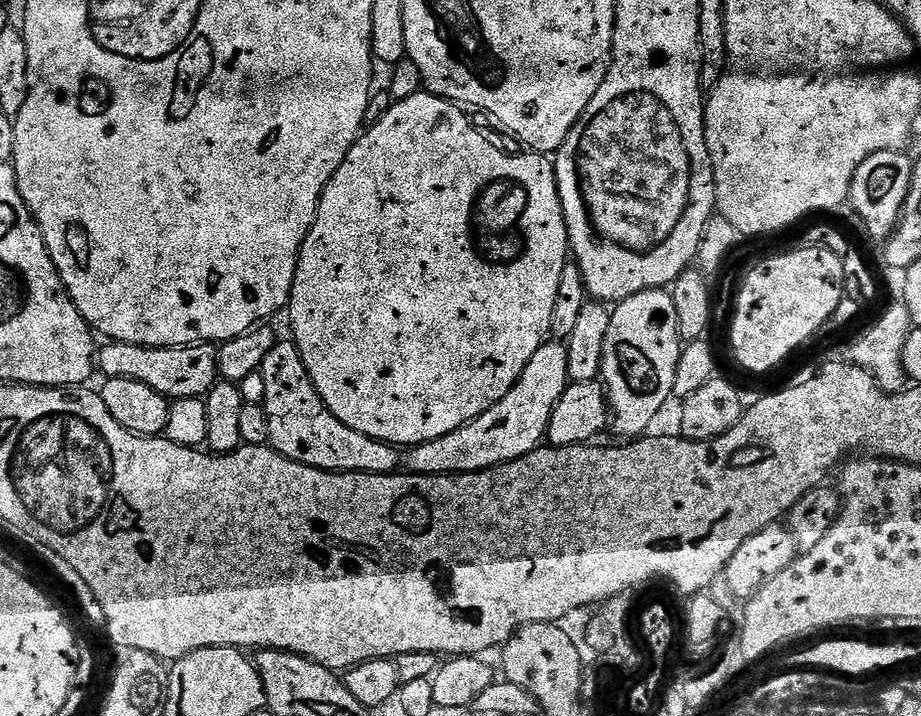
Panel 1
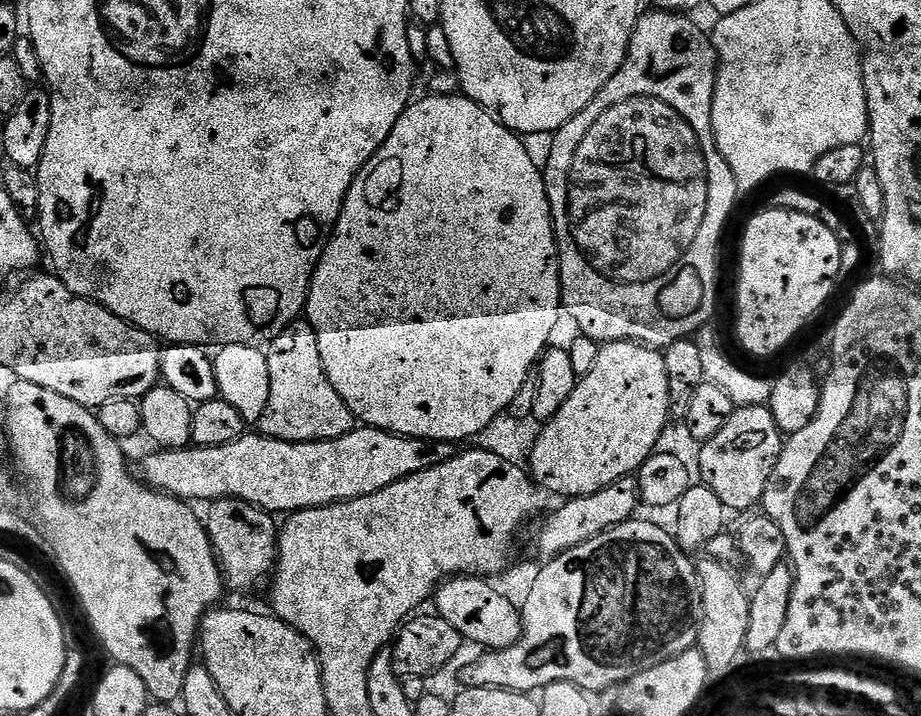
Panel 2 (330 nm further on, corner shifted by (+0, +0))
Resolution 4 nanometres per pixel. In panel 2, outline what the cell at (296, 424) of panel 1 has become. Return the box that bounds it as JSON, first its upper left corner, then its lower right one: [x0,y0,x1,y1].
[258,318,357,444]

